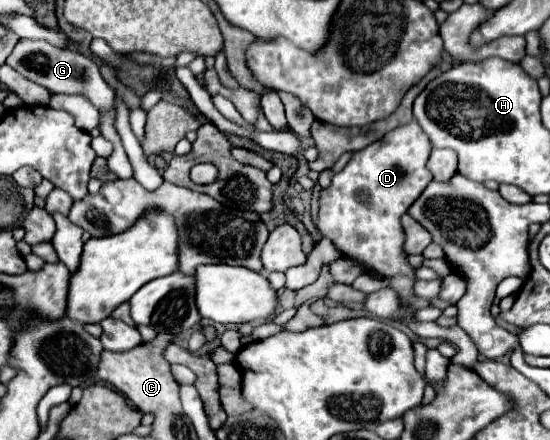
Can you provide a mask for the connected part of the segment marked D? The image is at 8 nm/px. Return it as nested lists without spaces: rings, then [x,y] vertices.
[[[416,120],[408,122],[408,126],[400,126],[396,130],[390,130],[380,138],[380,142],[366,146],[360,152],[354,152],[350,162],[344,166],[342,172],[338,172],[332,178],[330,188],[322,190],[320,194],[320,214],[318,214],[318,230],[322,236],[330,238],[344,256],[354,258],[362,262],[368,270],[390,278],[390,288],[398,292],[400,298],[412,296],[412,284],[414,284],[414,268],[408,266],[406,254],[402,252],[404,244],[404,232],[400,226],[400,216],[408,210],[408,206],[422,194],[422,190],[432,180],[432,174],[426,168],[428,156],[430,156],[432,144],[424,130],[420,130],[420,124]]]

